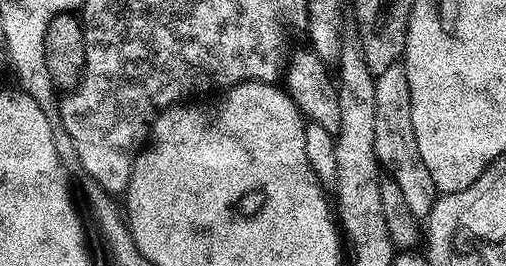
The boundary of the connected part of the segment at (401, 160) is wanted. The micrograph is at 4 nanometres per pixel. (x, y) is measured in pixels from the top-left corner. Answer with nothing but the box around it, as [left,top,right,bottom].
[374,64,440,220]

